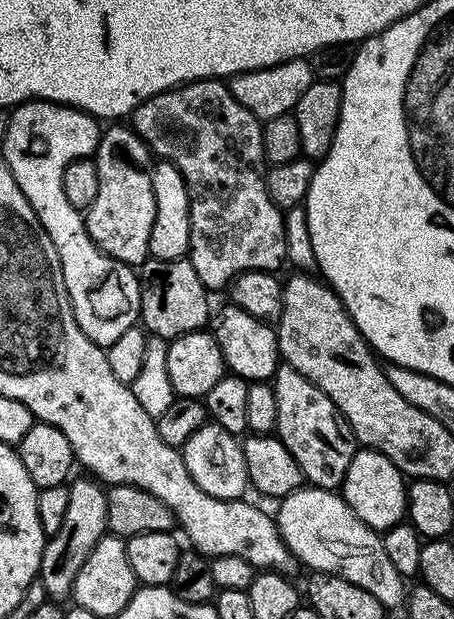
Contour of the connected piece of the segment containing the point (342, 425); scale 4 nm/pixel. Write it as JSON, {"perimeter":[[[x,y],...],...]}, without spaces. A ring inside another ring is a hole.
{"perimeter":[[[281,363],[270,383],[274,390],[274,402],[278,402],[275,435],[280,437],[286,450],[294,454],[294,462],[298,462],[309,485],[329,490],[339,489],[358,450],[358,441],[352,427],[338,406],[334,406],[334,402],[330,402],[330,398],[326,398],[326,394],[322,394],[314,382],[310,382],[310,378],[302,378],[302,374],[298,374],[298,370],[288,364]]]}

